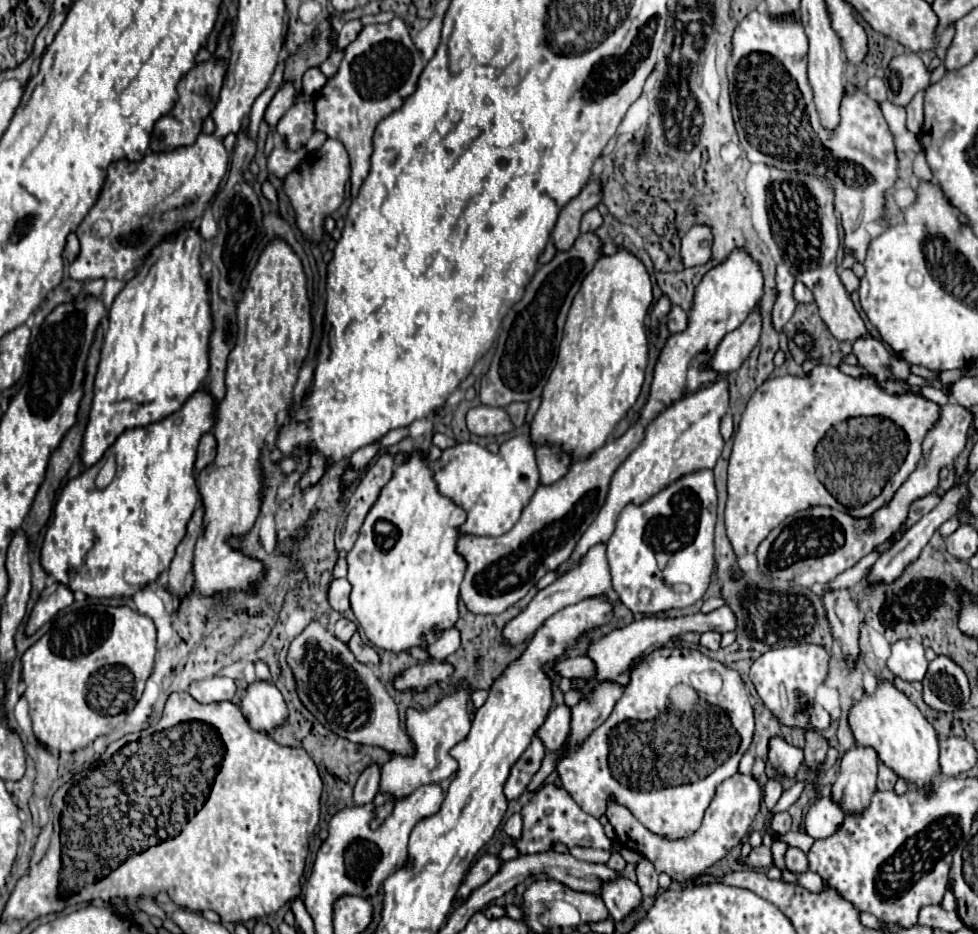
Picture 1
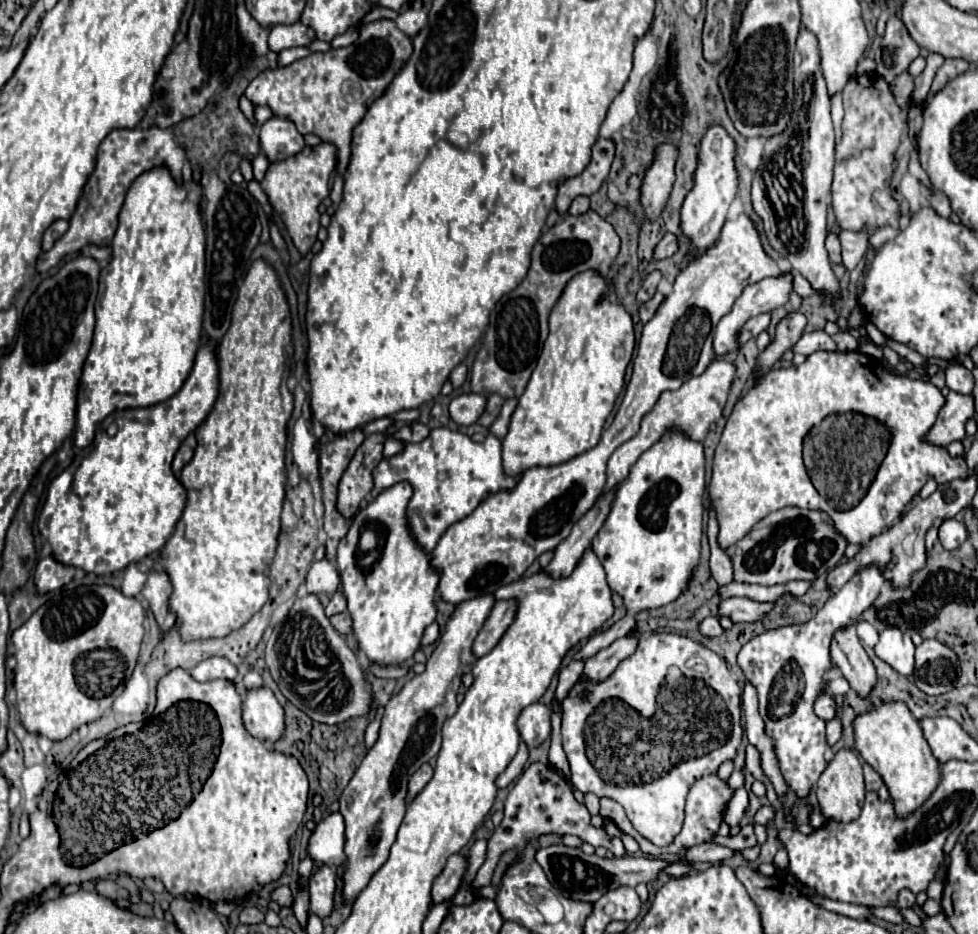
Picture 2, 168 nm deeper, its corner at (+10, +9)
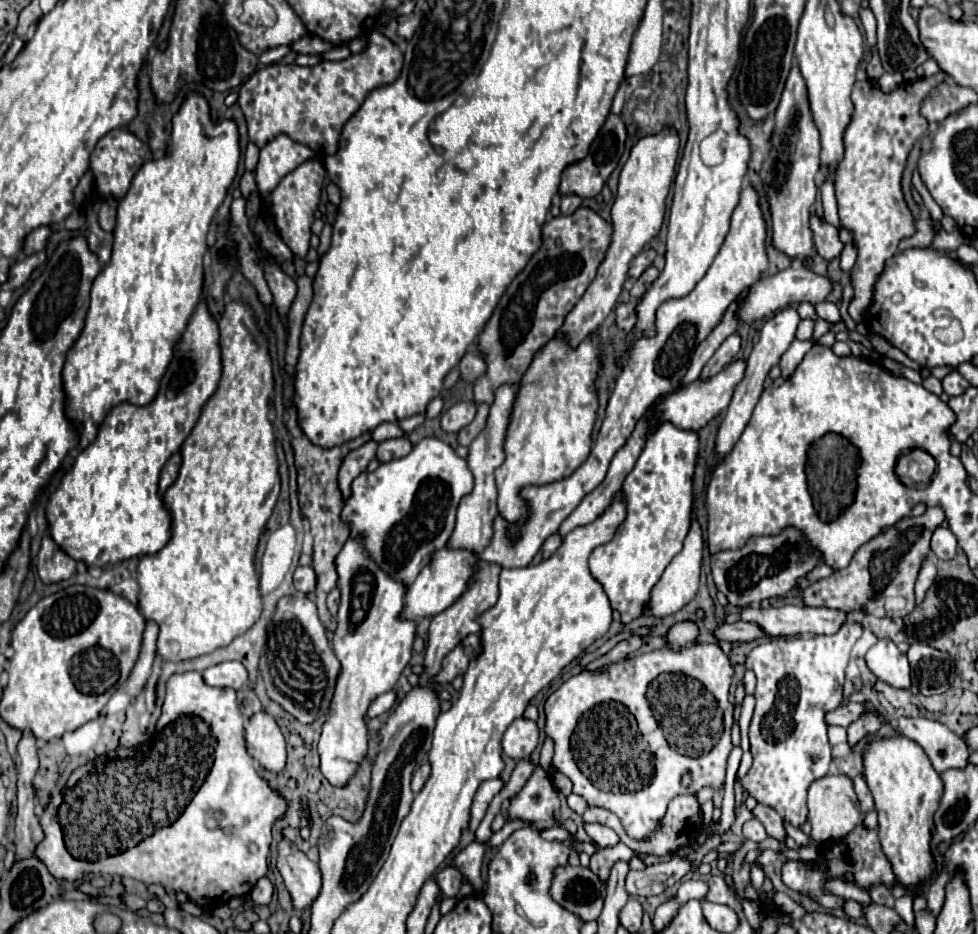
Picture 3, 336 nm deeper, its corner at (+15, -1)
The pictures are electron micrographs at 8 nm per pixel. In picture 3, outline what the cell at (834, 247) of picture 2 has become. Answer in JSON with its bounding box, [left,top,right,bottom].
[811,216,843,262]

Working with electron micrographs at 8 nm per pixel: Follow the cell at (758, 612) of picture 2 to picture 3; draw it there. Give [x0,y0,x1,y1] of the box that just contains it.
[743,606,845,636]

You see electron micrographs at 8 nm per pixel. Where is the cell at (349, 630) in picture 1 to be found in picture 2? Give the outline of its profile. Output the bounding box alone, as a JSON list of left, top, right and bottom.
[326,590,346,616]

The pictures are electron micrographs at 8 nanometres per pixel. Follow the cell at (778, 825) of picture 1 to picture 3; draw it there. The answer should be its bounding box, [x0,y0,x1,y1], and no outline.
[743,818,767,842]

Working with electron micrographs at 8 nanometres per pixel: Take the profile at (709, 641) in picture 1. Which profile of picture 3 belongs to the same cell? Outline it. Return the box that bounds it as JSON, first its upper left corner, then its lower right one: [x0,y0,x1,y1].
[715,622,763,642]

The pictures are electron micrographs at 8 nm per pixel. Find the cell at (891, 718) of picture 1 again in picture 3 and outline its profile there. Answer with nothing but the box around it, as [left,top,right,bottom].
[863,734,943,888]

